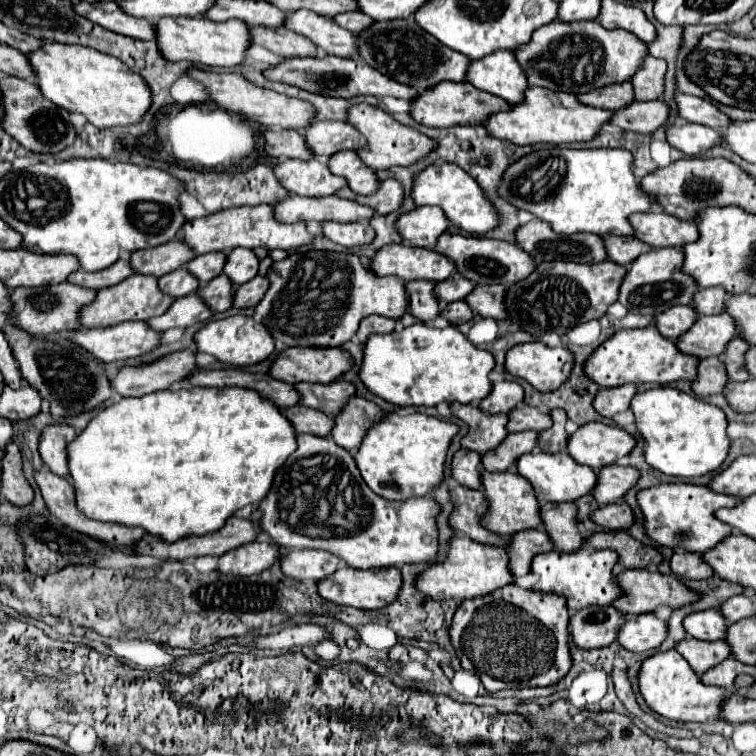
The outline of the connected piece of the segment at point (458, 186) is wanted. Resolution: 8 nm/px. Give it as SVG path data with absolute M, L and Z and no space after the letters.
M432 164L426 170L422 170L414 178L412 198L418 206L440 206L446 212L446 218L450 218L452 224L460 226L462 230L470 234L486 234L494 230L500 224L500 216L492 202L486 198L484 190L478 186L478 182L460 166L454 164Z

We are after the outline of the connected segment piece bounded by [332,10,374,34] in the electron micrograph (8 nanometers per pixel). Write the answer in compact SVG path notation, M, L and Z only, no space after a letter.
M358 10L336 14L336 16L332 16L332 20L334 20L338 26L342 26L342 28L354 32L354 34L358 34L358 30L364 30L366 26L370 26L370 22L374 22L372 18L366 18L366 14L358 12Z

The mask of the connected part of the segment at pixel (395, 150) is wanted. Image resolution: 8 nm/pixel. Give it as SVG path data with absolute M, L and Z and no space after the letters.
M358 104L358 106L350 108L348 110L348 122L352 122L366 136L368 144L362 150L358 150L358 154L374 170L386 170L392 166L412 166L416 162L420 162L422 158L426 158L438 146L438 142L434 138L424 136L416 128L400 124L388 112L374 108L370 104Z

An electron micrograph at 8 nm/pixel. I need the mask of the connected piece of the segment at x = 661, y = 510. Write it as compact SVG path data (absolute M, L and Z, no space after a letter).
M660 484L638 494L640 508L646 518L646 530L652 542L660 546L670 546L674 550L688 550L704 554L714 548L720 540L732 534L732 526L720 522L714 514L718 508L734 508L738 498L714 492L708 486L694 484Z

